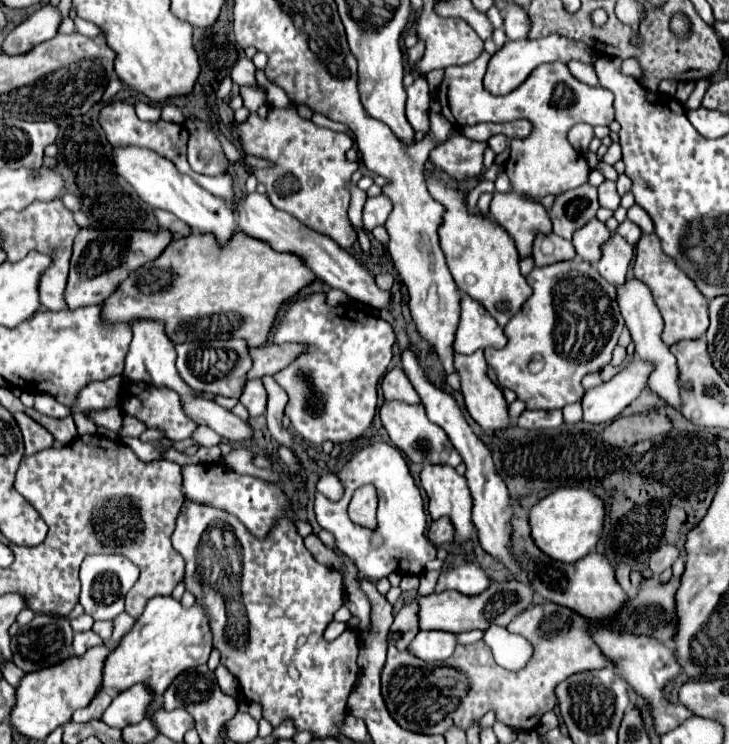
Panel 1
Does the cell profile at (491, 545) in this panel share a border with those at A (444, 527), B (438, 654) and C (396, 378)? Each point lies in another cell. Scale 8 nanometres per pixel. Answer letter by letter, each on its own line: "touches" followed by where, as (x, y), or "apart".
A: apart
B: apart
C: touches (411, 383)

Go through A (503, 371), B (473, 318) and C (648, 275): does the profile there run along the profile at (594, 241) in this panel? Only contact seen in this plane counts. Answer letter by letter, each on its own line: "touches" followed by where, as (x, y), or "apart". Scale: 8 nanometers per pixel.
A: touches (585, 261)
B: apart
C: apart

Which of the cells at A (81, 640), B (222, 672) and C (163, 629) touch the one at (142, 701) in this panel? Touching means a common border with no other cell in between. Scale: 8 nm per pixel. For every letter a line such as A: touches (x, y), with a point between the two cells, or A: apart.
A: apart
B: apart
C: touches (138, 683)

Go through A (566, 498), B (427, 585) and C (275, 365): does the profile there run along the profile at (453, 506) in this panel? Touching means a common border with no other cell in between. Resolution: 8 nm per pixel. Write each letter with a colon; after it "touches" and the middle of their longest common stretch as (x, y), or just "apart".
A: apart
B: apart
C: apart

